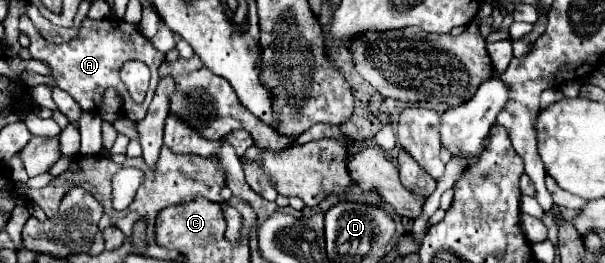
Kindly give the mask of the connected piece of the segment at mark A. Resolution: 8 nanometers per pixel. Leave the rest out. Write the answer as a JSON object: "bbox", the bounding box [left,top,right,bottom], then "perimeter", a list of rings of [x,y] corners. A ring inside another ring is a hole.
{"bbox":[20,16,164,122],"perimeter":[[[20,16],[20,32],[26,32],[30,36],[30,54],[32,58],[44,60],[52,66],[52,76],[58,82],[58,88],[66,90],[78,104],[82,110],[86,112],[100,112],[102,110],[102,98],[104,98],[104,90],[114,88],[120,96],[122,102],[122,116],[130,118],[132,122],[140,122],[146,116],[146,110],[152,102],[154,92],[159,80],[158,69],[160,64],[164,62],[164,52],[152,48],[152,42],[148,38],[142,36],[138,24],[130,24],[124,22],[120,18],[102,18],[102,20],[92,20],[92,18],[84,18],[80,24],[80,30],[74,40],[64,42],[64,44],[52,44],[48,40],[44,40],[44,36],[36,30],[36,26],[32,24],[32,20],[28,16]],[[124,60],[140,60],[146,62],[151,72],[151,80],[146,93],[146,98],[142,104],[134,104],[132,98],[128,96],[124,84],[120,84],[118,80],[118,70],[120,64],[124,64]],[[100,90],[100,108],[94,108],[94,96]]]}

